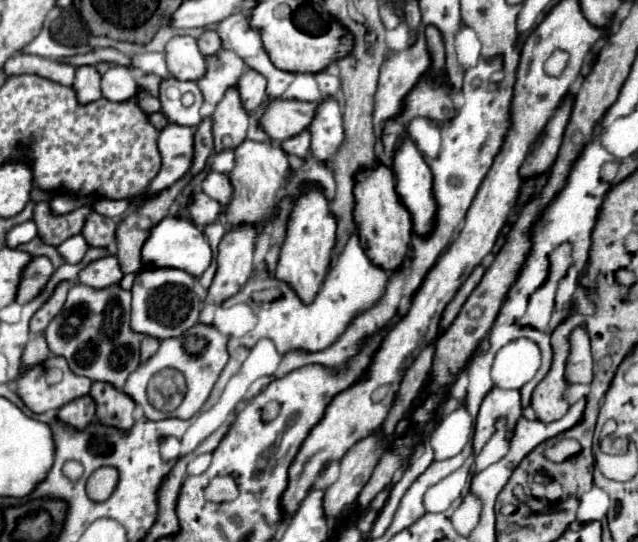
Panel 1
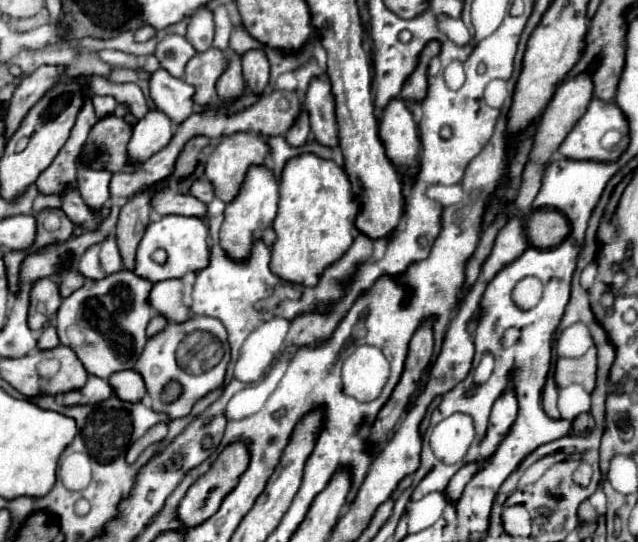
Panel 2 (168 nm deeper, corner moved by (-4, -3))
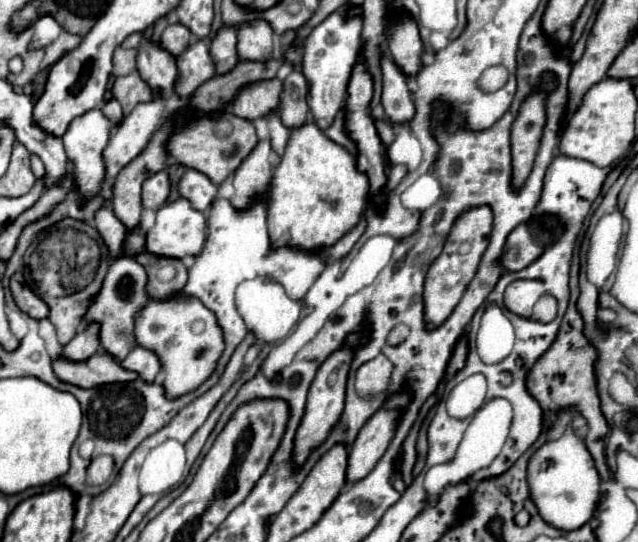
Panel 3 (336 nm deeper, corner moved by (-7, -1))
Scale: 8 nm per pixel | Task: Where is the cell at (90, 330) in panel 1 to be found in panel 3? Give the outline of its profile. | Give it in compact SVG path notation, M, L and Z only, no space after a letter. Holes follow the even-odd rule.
M119 257L113 261L109 267L101 291L93 297L93 305L87 311L87 321L95 321L101 325L101 347L113 355L117 361L123 361L129 353L127 341L133 337L133 317L135 313L147 303L147 293L145 293L145 283L147 283L147 273L143 265L139 265L133 257Z

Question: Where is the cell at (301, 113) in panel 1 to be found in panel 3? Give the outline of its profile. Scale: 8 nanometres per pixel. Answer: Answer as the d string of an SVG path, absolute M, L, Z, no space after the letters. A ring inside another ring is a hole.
M279 79L255 81L255 85L247 85L247 89L239 89L235 101L231 103L231 111L237 117L245 117L249 121L265 117L267 113L277 109L281 87L283 83Z

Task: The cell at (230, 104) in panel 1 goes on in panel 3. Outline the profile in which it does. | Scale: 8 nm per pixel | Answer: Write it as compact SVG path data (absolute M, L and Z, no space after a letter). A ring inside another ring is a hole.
M223 25L217 31L215 39L211 41L209 53L217 67L217 73L231 71L239 61L239 57L237 57L237 27Z

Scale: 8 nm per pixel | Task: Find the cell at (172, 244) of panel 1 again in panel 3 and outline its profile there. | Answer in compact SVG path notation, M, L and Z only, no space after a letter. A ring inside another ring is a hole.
M177 199L173 203L165 203L157 211L155 227L151 227L147 231L147 251L155 253L155 255L163 255L163 257L177 257L177 259L183 259L189 255L199 255L203 249L203 241L205 241L205 227L207 227L207 221L205 221L203 213L193 209L187 199Z

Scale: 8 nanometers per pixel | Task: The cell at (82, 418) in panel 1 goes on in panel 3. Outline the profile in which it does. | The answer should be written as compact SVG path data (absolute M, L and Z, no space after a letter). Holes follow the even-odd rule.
M105 351L95 353L95 357L87 361L67 361L67 357L57 355L53 357L53 371L61 381L83 389L117 381L135 381L139 377L135 371L123 369L121 363Z

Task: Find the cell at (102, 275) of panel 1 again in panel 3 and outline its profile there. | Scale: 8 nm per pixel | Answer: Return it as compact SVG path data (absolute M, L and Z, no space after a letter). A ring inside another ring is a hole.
M101 207L95 213L95 221L93 223L95 223L95 227L99 229L103 241L109 247L111 259L117 259L121 255L121 245L123 245L123 239L127 235L125 225L115 217L115 213L109 207Z

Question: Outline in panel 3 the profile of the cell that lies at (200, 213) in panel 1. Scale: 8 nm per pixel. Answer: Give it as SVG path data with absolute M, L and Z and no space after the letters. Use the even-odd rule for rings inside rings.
M165 169L153 173L143 181L143 207L159 209L161 205L165 205L167 195L169 195L169 179Z

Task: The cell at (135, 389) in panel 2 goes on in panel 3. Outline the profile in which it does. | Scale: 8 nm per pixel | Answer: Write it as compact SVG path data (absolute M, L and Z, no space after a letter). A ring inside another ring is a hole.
M143 347L133 349L133 351L121 361L121 365L123 365L125 369L129 369L129 371L137 371L139 377L145 379L145 381L149 381L149 383L157 377L157 373L159 373L159 369L161 369L159 357L157 357L151 349L143 349Z

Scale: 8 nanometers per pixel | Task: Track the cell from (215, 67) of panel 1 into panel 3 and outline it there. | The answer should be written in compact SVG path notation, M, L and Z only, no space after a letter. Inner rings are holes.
M201 39L193 41L177 59L177 81L175 81L175 93L179 97L191 95L199 85L209 81L215 75L215 67L209 55L209 45Z

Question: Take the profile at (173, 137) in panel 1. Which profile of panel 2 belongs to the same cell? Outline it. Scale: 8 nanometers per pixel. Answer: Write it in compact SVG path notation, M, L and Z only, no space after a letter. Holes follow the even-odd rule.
M152 111L132 127L128 154L132 163L141 165L150 155L164 149L174 137L174 123L162 113Z

